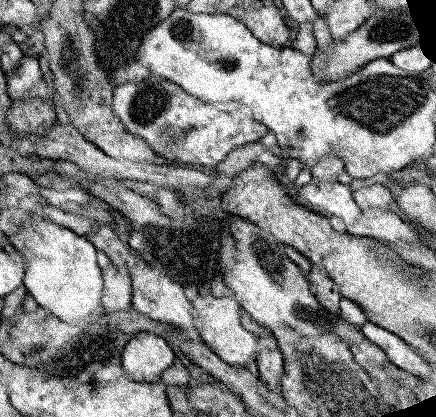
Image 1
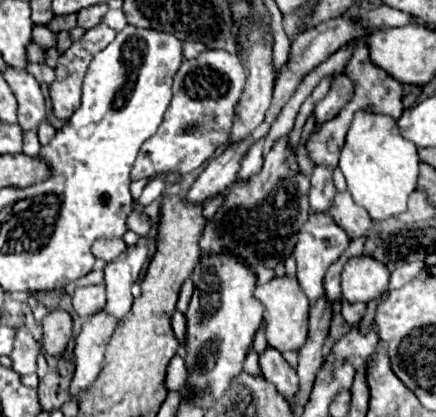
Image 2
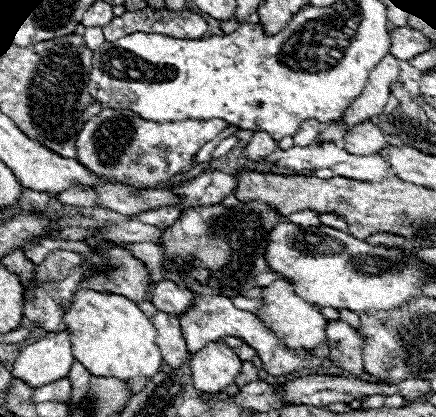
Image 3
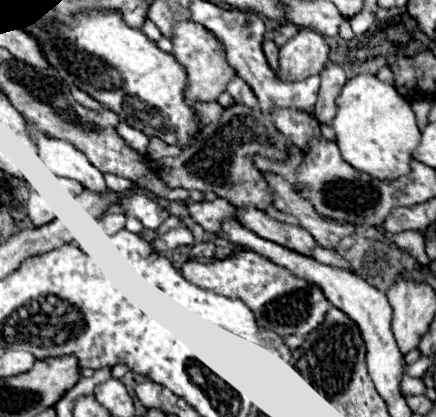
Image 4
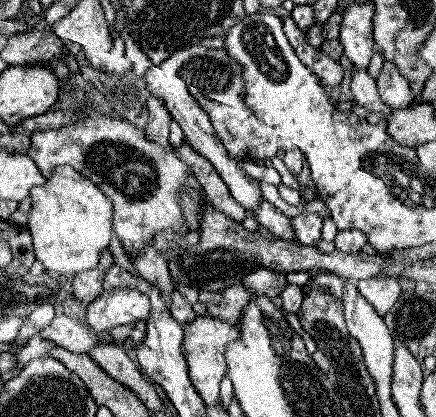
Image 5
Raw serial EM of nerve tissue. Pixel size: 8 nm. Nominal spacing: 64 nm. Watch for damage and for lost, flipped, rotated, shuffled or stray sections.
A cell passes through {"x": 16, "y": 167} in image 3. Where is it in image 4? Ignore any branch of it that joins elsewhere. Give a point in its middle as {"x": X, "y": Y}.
{"x": 370, "y": 311}

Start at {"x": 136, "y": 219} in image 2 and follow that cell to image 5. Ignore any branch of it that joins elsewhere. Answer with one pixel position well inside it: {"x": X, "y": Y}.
{"x": 292, "y": 196}

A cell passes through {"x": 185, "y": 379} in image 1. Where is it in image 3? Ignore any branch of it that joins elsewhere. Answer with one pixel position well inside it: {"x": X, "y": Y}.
{"x": 248, "y": 374}

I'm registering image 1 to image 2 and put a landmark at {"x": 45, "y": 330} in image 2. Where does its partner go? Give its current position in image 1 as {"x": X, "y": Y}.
{"x": 428, "y": 198}

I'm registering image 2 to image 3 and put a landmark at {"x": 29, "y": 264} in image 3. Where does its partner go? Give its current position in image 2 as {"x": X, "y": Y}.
{"x": 351, "y": 65}

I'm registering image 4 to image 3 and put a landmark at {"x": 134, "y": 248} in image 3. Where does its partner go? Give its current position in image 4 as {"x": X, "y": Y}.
{"x": 320, "y": 201}

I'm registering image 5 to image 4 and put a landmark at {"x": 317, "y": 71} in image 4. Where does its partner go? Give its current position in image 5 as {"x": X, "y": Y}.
{"x": 101, "y": 290}

